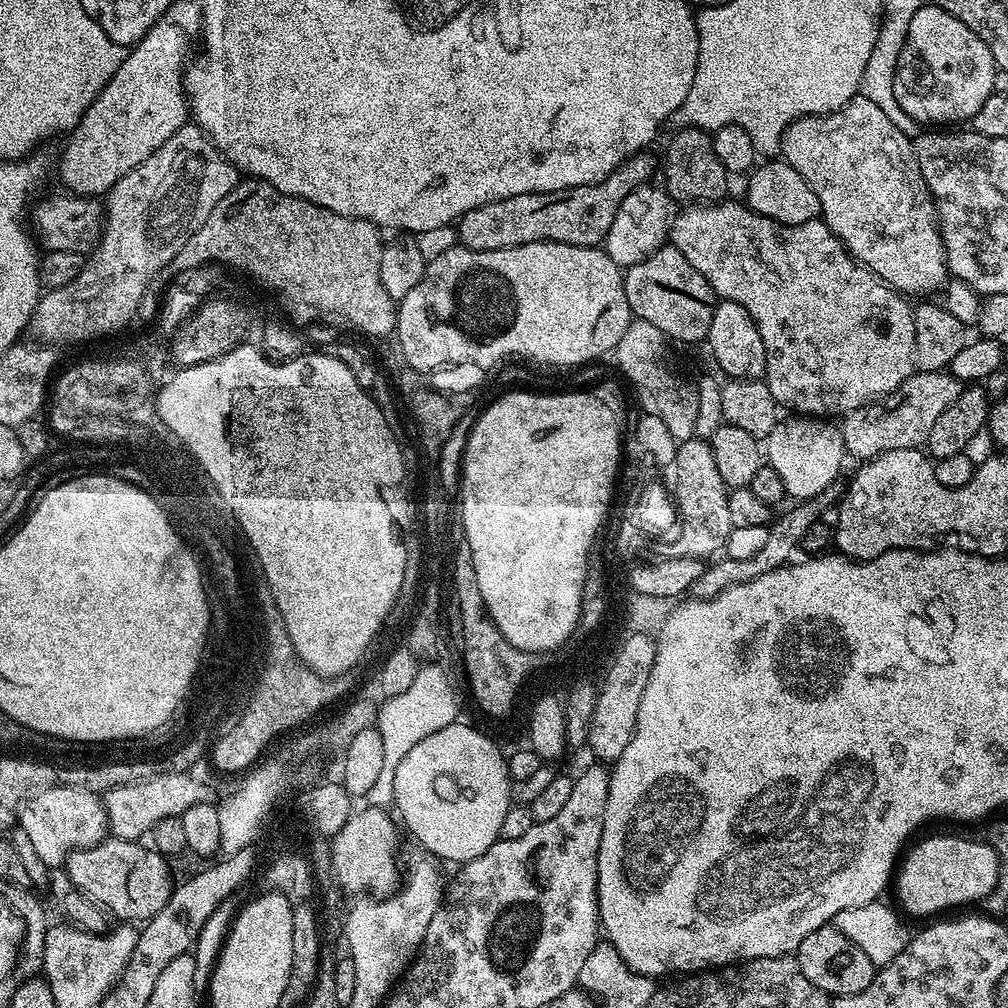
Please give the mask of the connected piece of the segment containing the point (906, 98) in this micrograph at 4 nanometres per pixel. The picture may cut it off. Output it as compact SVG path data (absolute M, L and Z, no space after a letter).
M925 2L910 21L910 30L898 58L894 98L898 98L898 106L902 106L902 110L906 110L922 126L960 126L963 120L964 123L971 122L982 104L994 93L992 88L996 71L996 63L986 42L982 42L970 26L939 8L936 3Z

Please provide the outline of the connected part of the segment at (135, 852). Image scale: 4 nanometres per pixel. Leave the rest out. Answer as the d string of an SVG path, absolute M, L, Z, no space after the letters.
M105 838L101 844L80 848L71 852L66 861L70 882L80 892L85 892L101 908L107 910L120 922L146 922L172 896L174 879L167 859L155 848L135 840Z

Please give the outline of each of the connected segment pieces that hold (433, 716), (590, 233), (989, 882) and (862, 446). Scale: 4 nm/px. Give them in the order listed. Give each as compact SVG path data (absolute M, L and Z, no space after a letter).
M421 667L407 691L385 699L379 705L374 723L382 734L382 771L374 786L370 786L367 803L373 808L387 809L394 801L394 774L398 770L398 762L402 762L402 758L406 758L406 754L422 742L422 738L430 738L430 734L457 723L457 720L456 692L447 674L440 668Z
M648 154L632 156L610 173L605 180L597 184L574 186L557 192L535 192L534 194L518 194L514 198L502 198L498 202L490 202L486 206L478 206L470 210L458 221L458 240L461 245L470 250L502 250L522 246L539 240L553 240L559 244L594 248L603 245L607 232L618 214L619 204L635 188L647 185L653 178L652 160Z
M928 836L918 840L907 849L894 880L901 909L904 907L912 916L935 917L947 913L947 908L972 904L996 892L1000 863L990 845L968 836Z
M948 370L913 371L896 391L879 402L866 404L843 417L839 430L844 439L845 453L849 457L857 456L857 461L863 462L890 450L923 445L934 427L934 422L942 415L942 410L946 410L946 406L950 406L950 402L958 398L961 387L961 381L954 379Z

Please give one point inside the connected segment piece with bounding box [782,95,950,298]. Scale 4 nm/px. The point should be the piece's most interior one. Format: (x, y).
(872, 196)

